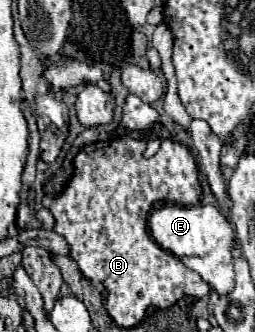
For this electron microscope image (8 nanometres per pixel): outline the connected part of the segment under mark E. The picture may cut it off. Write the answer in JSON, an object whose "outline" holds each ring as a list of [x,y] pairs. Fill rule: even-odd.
{"outline":[[[156,204],[150,214],[150,234],[164,250],[172,252],[184,266],[198,272],[218,294],[234,288],[234,260],[230,256],[234,230],[212,204],[178,206],[178,204]]]}

